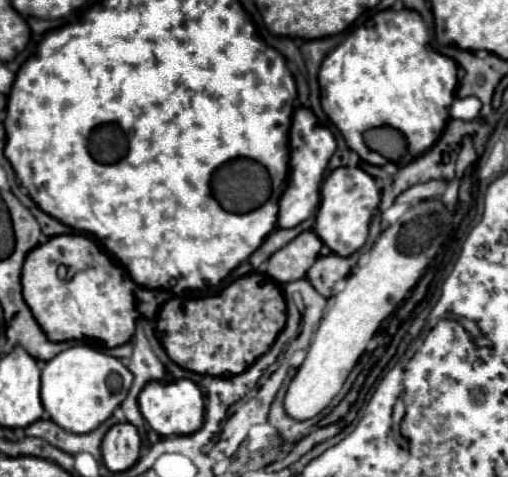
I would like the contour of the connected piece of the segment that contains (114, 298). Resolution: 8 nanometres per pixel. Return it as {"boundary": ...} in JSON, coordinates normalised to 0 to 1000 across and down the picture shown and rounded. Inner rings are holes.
{"boundary":[[[159,491],[104,495],[89,512],[69,516],[45,553],[45,625],[69,671],[100,717],[187,709],[226,730],[258,713],[266,696],[266,621],[258,583],[234,562],[179,499]],[[116,558],[132,562],[132,579],[116,583]]]}

